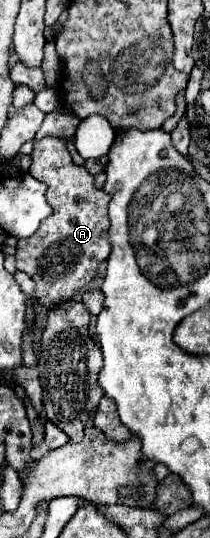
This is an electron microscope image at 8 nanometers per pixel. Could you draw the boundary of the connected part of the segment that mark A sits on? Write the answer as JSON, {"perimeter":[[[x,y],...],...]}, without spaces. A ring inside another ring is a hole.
{"perimeter":[[[46,136],[36,140],[30,156],[30,174],[48,184],[46,200],[54,212],[40,224],[34,236],[18,240],[16,266],[36,282],[36,302],[52,310],[52,306],[70,300],[80,288],[84,288],[94,278],[98,264],[108,258],[110,222],[106,210],[110,194],[94,186],[94,176],[84,166],[72,164],[70,152],[62,138]]]}

